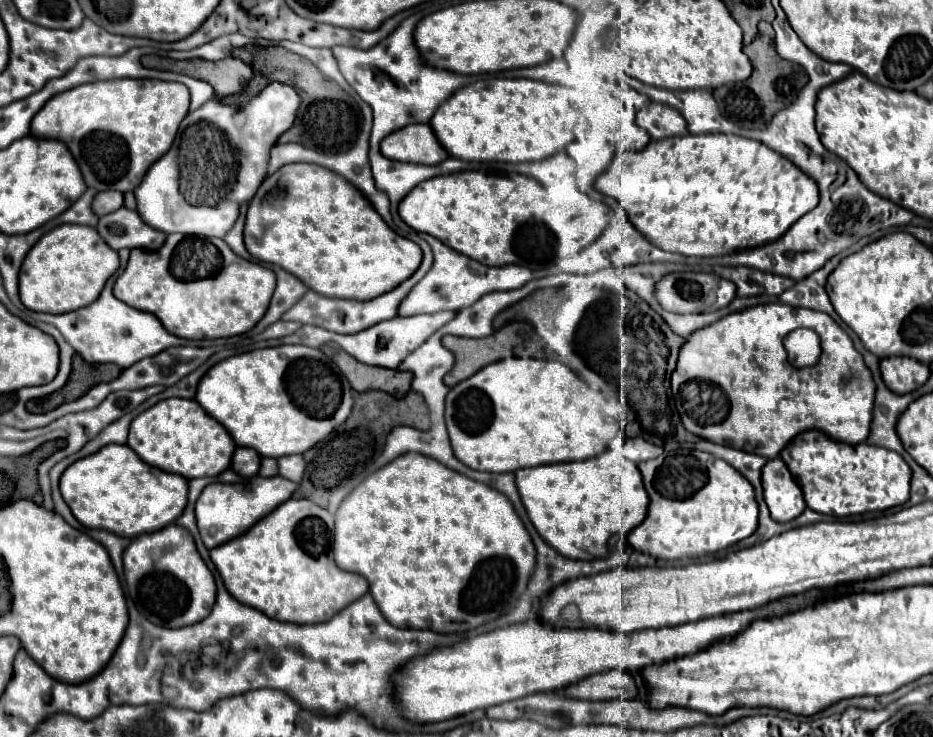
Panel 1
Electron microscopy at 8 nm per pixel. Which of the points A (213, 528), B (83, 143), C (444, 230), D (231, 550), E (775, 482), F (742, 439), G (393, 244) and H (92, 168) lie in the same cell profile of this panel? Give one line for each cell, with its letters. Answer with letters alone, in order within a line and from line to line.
A
B H
C
D
E
F
G

